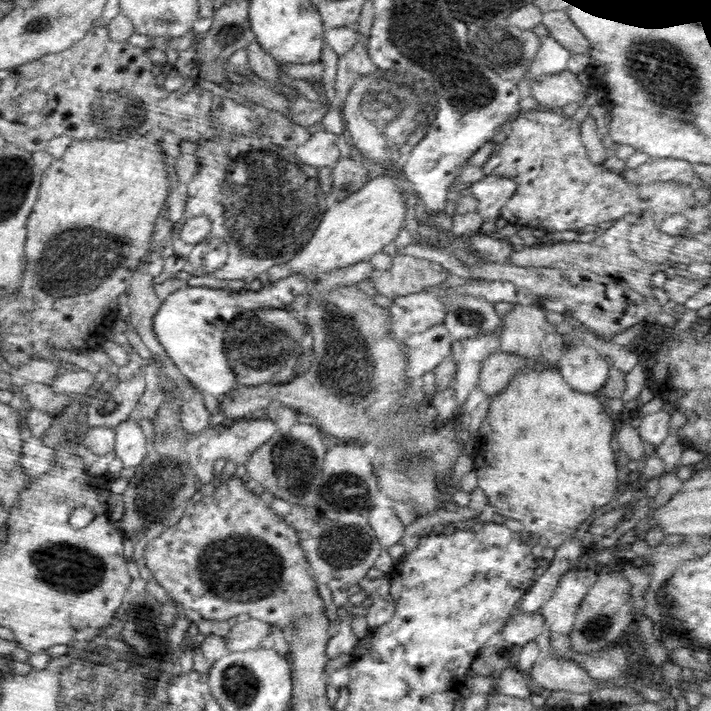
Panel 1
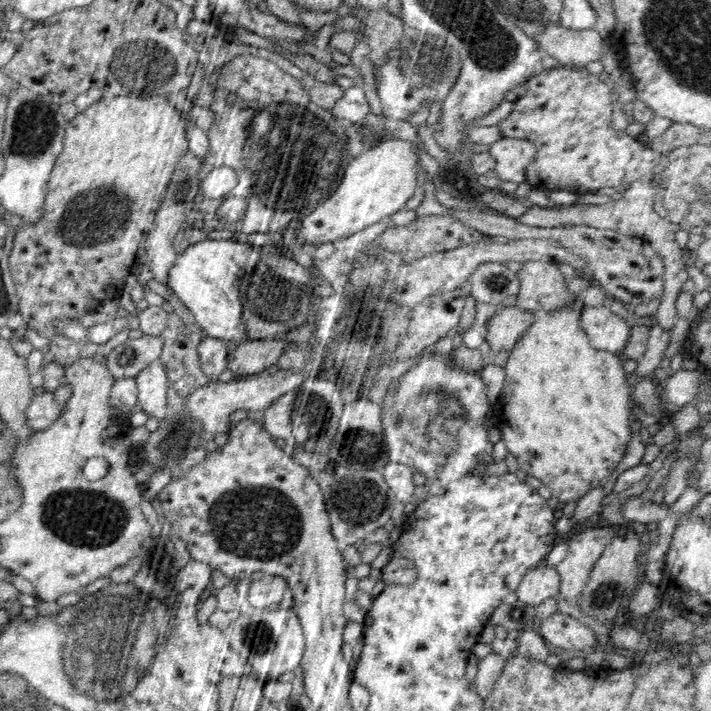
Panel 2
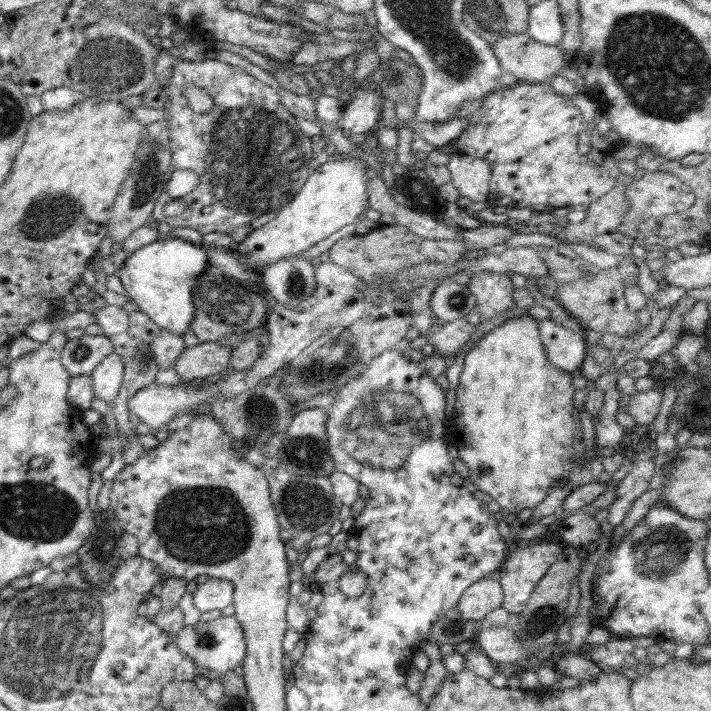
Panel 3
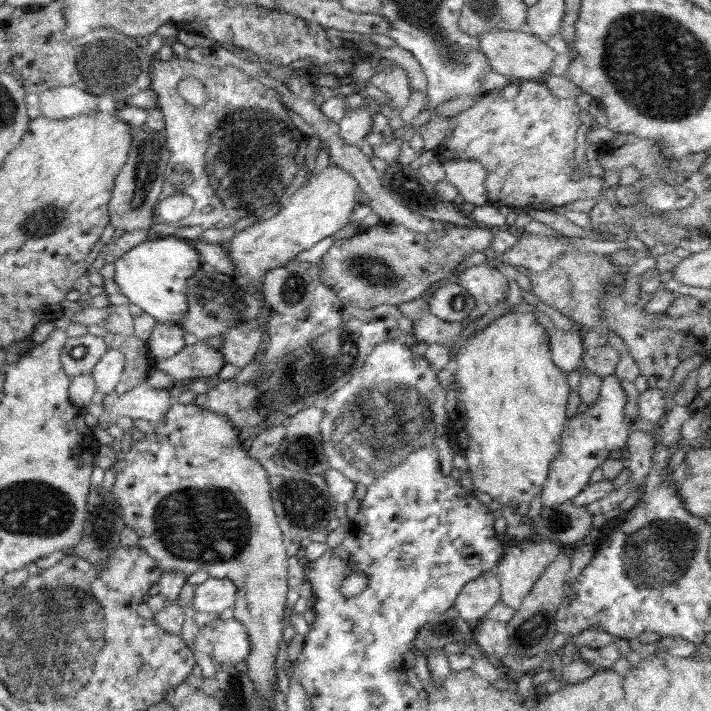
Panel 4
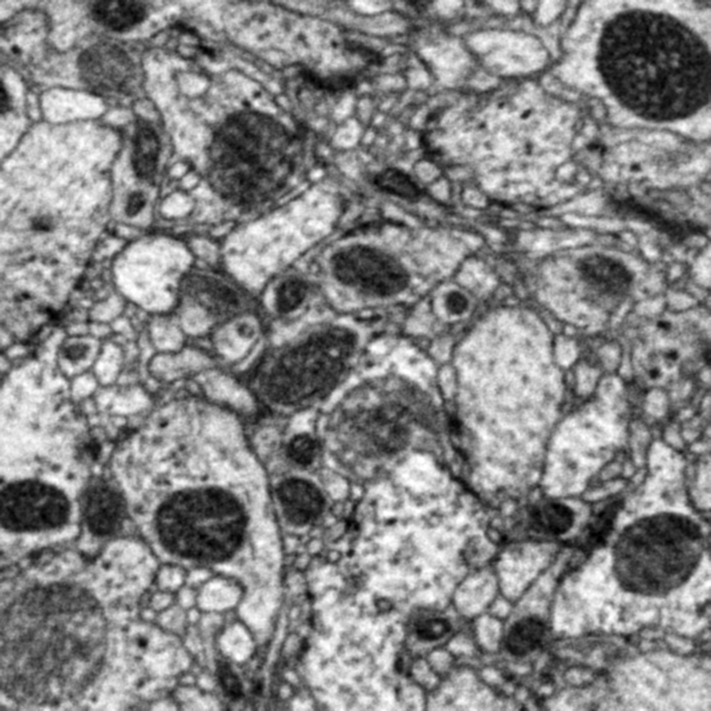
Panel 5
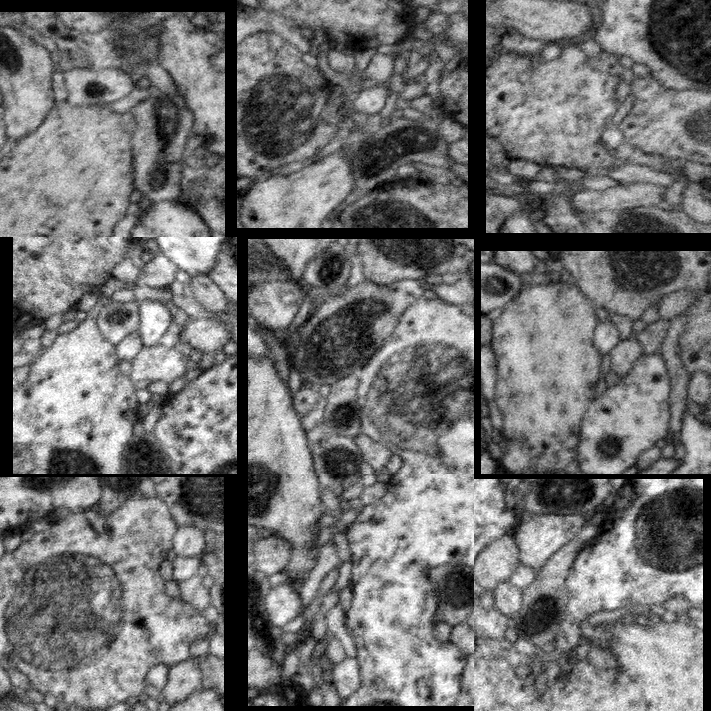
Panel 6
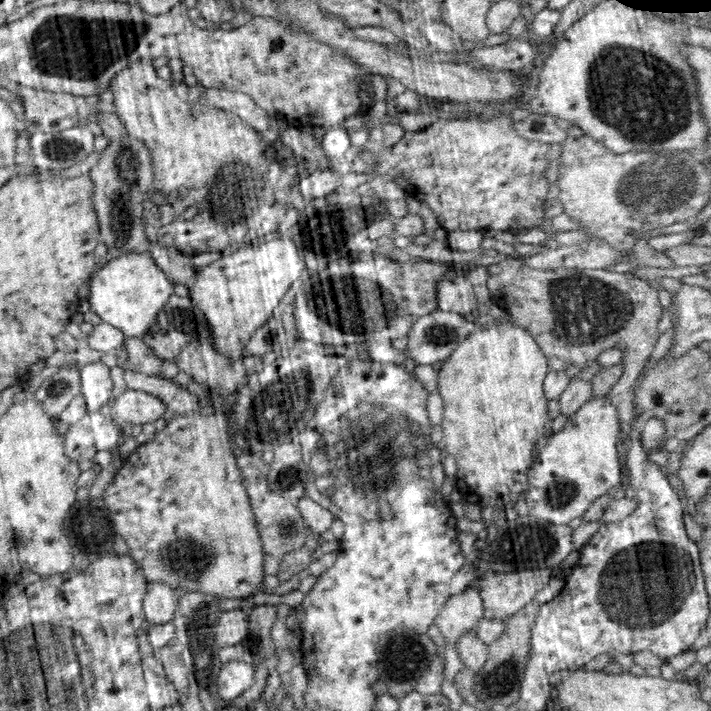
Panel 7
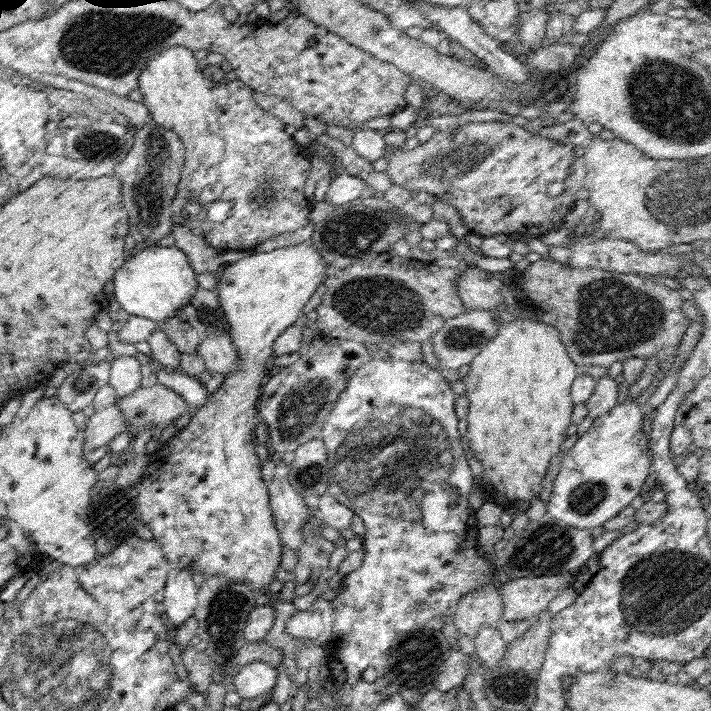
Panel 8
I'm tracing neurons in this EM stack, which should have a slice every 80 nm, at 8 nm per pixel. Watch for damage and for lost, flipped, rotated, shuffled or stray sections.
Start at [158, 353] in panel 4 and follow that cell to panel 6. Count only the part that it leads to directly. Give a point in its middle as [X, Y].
[209, 295]

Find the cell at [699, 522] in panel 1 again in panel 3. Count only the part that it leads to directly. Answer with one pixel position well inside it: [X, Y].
[705, 484]

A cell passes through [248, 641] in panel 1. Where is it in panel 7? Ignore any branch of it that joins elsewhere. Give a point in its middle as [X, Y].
[232, 627]

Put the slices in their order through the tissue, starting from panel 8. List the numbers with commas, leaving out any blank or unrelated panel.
8, 7, 6, 5, 4, 3, 2, 1

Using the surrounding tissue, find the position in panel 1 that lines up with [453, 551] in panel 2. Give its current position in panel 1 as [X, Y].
[436, 592]

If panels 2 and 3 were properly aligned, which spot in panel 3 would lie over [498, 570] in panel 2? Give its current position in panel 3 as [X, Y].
[444, 584]

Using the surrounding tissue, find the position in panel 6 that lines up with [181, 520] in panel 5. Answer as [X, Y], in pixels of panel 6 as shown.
[200, 489]

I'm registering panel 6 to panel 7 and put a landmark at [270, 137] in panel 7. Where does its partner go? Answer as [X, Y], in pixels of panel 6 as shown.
[314, 61]

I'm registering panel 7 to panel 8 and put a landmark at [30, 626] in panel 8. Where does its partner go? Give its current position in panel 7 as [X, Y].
[8, 633]

